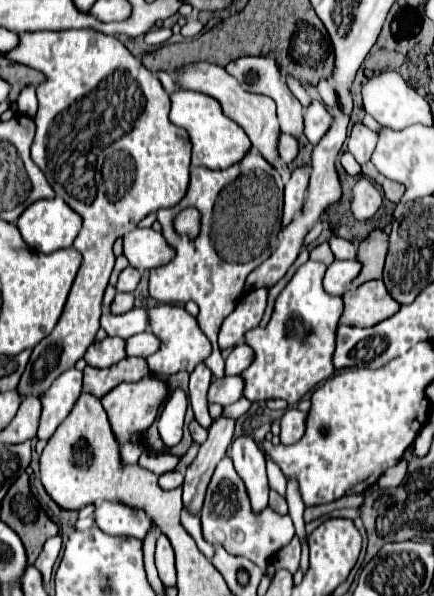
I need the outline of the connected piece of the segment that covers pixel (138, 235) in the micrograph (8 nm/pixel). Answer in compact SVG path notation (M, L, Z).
M134 228L130 234L122 236L122 246L124 256L136 270L150 270L154 266L162 266L174 256L174 250L166 246L162 234L154 232L152 228Z

